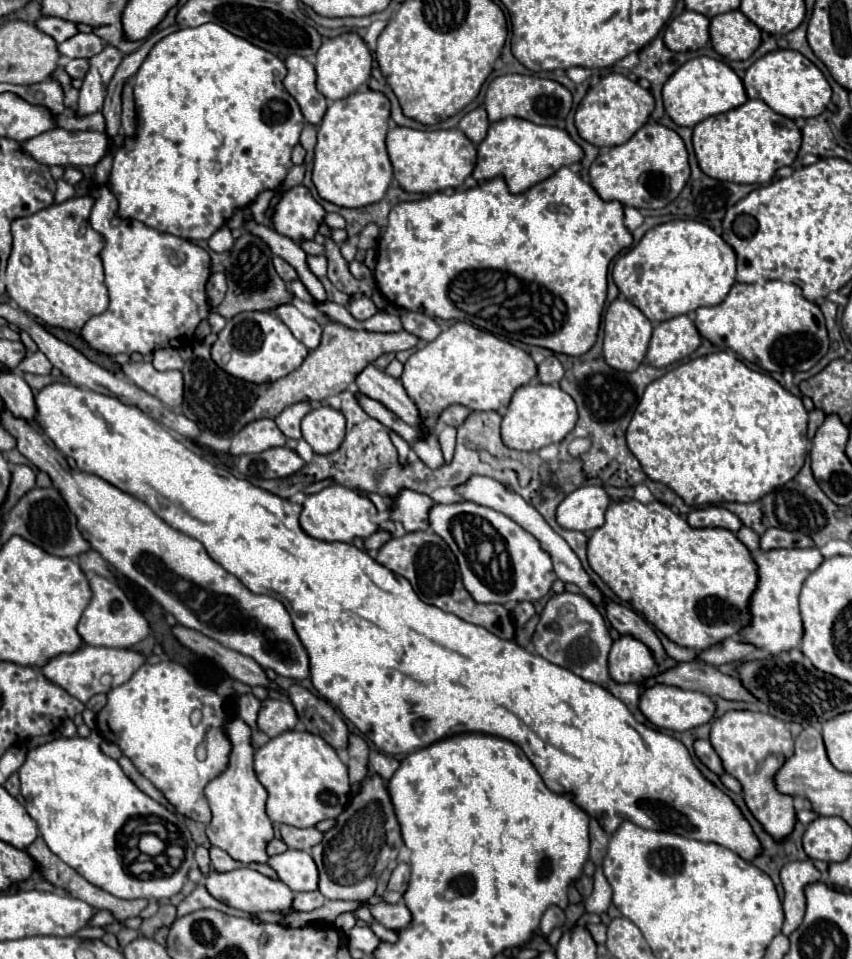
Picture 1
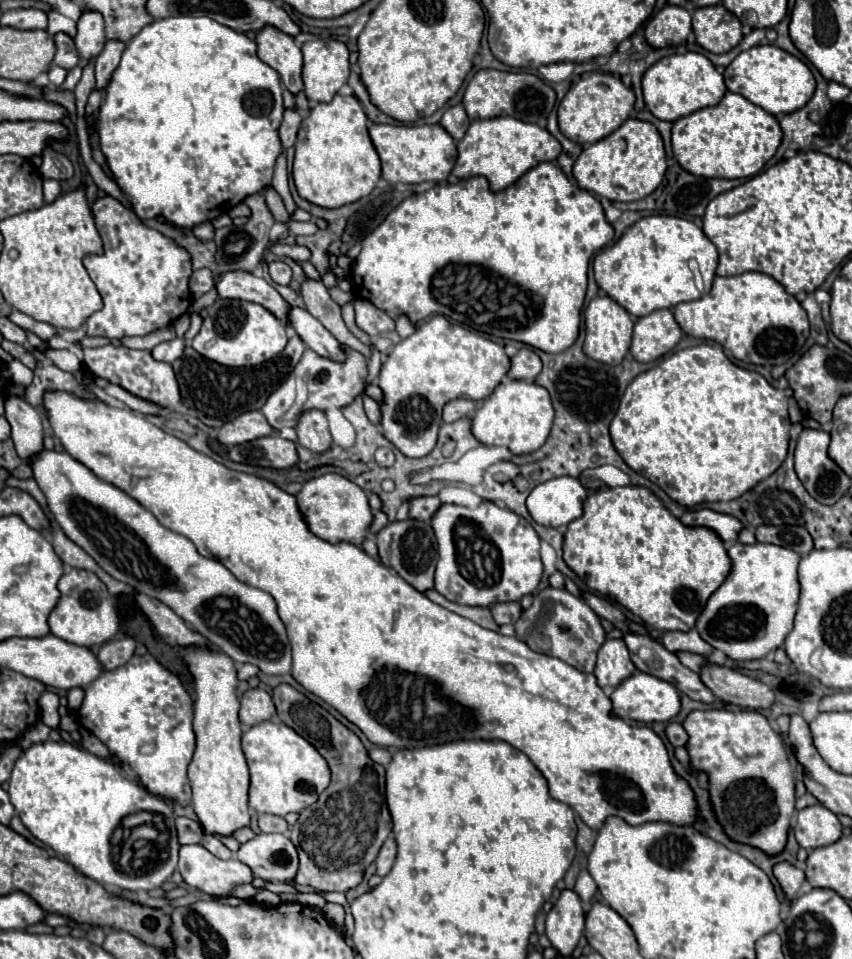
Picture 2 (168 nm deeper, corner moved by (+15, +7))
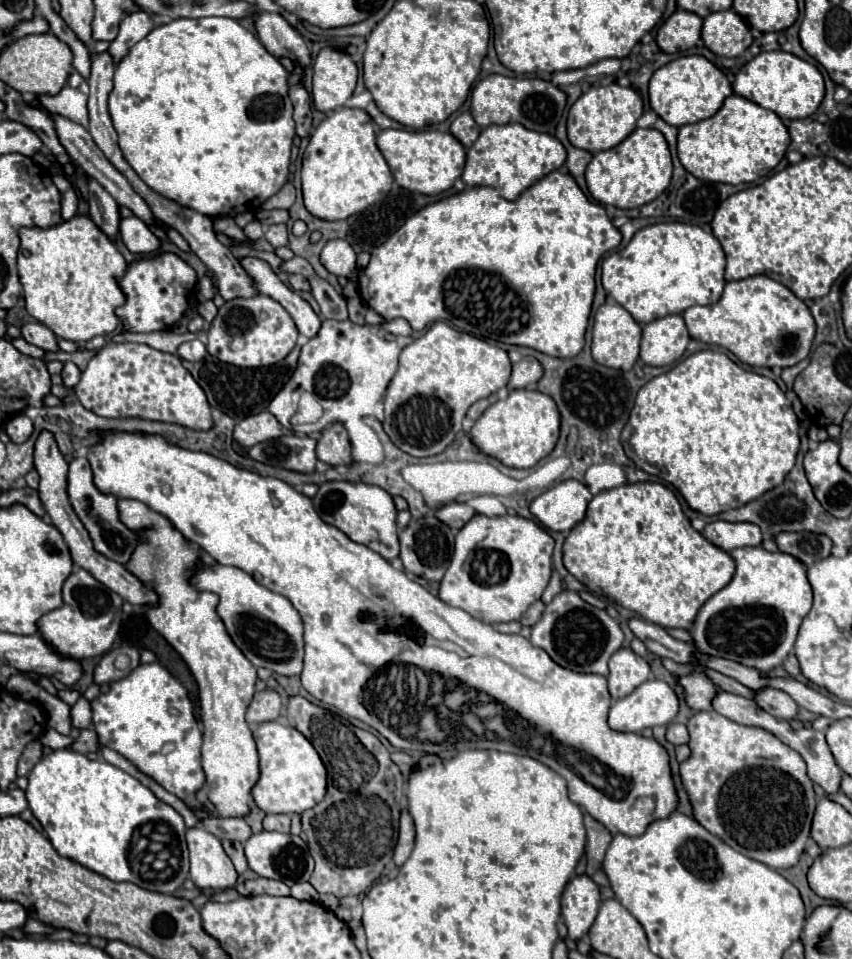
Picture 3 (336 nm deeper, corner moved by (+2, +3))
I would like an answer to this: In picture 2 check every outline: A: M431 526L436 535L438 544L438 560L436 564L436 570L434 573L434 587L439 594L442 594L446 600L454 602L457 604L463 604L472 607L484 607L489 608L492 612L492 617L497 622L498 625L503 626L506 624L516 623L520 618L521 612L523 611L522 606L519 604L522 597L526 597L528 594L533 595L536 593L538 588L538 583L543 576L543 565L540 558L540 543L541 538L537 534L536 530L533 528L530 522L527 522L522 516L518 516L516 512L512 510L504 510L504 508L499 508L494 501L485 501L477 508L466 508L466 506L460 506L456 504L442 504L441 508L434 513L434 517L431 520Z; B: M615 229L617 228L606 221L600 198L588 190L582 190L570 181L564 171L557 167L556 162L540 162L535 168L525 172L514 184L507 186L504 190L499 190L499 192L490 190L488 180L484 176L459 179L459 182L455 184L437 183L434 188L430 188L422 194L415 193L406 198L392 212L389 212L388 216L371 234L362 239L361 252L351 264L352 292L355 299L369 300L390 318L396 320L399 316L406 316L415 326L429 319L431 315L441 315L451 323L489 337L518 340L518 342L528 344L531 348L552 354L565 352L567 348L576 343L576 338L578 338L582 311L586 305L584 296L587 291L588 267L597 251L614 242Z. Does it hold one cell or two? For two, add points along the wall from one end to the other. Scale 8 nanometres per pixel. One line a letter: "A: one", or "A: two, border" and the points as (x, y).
A: two, border (518, 603), (516, 601), (503, 601), (493, 603), (488, 607)
B: one

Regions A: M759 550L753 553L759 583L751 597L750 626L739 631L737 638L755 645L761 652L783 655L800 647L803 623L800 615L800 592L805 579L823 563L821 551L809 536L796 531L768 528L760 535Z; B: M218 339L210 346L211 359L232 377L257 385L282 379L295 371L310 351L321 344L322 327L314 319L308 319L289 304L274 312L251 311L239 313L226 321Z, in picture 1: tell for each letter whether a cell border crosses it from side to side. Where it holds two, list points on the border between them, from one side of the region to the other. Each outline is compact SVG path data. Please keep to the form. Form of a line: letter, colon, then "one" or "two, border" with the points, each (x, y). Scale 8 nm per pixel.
A: two, border (814, 546), (779, 547), (760, 551)
B: two, border (274, 312), (290, 331), (309, 351)

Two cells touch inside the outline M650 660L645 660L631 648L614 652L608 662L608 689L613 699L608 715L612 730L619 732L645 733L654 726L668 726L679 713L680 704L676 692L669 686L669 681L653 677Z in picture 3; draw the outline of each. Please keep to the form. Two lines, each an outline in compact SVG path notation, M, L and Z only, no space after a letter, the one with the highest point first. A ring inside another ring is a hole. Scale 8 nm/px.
M623 648L614 652L608 662L608 689L613 700L628 696L646 682L653 678L650 660L645 660L631 648Z
M651 678L640 684L631 694L612 701L608 723L612 730L619 732L645 733L654 726L668 726L679 713L680 704L676 692L669 686L669 681Z

